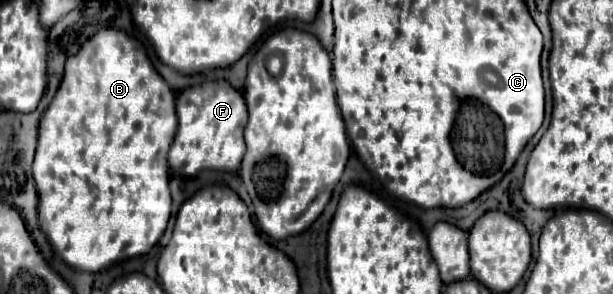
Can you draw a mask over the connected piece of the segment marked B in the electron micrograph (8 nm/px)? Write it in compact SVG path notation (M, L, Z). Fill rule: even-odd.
M103 28L93 38L89 38L89 42L85 42L85 46L81 46L81 50L75 56L67 58L63 82L61 82L53 102L49 104L45 114L41 116L39 142L37 142L37 152L35 152L35 160L33 160L33 178L35 178L35 184L37 184L37 192L39 192L39 210L37 210L39 226L45 232L45 236L49 238L53 250L71 268L77 268L77 270L83 270L83 272L99 272L99 270L107 268L109 264L113 264L117 260L143 256L159 242L159 238L163 236L163 232L167 228L169 212L171 212L167 152L169 152L175 130L177 130L175 94L167 86L167 82L157 74L157 70L153 68L151 60L145 54L145 48L143 48L143 44L139 40L127 36L121 30Z

